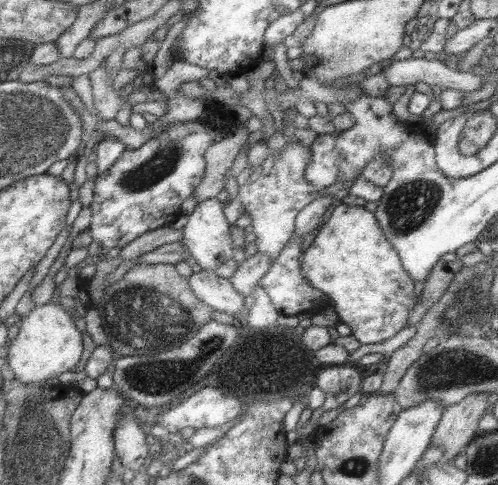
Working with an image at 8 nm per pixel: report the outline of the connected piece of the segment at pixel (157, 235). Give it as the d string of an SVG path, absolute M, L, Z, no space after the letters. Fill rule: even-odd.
M169 225L150 230L120 248L119 257L124 261L135 260L142 253L174 241L182 241L180 228Z

